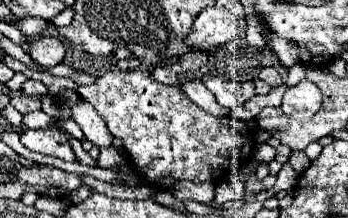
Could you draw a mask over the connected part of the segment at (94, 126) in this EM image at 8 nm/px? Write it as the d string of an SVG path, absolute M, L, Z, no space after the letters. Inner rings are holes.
M76 101L76 105L72 107L72 119L80 125L86 139L92 141L96 147L112 147L112 133L88 101Z

